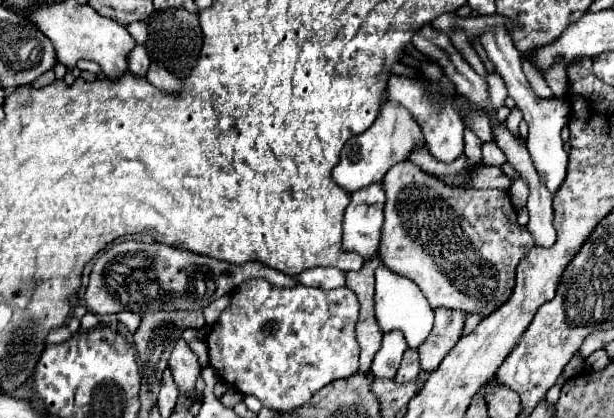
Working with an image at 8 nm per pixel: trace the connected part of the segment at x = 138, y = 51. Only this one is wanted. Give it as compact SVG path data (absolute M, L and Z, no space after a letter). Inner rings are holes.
M135 46L135 52L131 52L131 74L135 76L147 76L147 70L151 66L151 58L145 50L145 46Z

